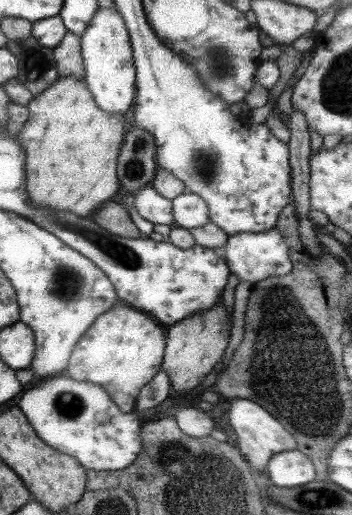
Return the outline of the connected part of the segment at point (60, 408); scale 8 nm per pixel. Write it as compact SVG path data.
M62 373L58 377L44 379L38 385L30 387L22 395L18 407L27 417L29 425L36 431L36 435L40 437L41 441L51 448L75 457L87 470L118 471L126 469L132 465L142 451L140 419L134 414L134 411L124 412L118 408L100 385L74 381Z

